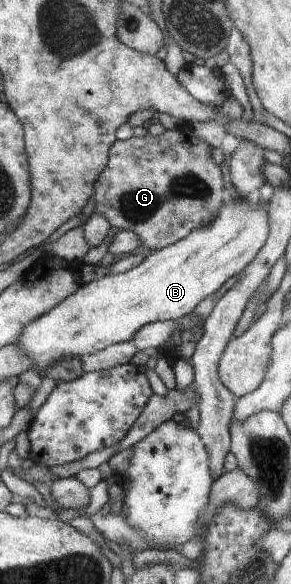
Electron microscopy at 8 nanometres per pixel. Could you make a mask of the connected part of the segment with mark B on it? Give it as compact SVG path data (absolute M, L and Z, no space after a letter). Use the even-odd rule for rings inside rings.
M240 198L235 203L223 203L216 216L207 225L189 233L183 240L168 244L159 251L151 251L143 261L129 271L107 274L82 284L67 300L45 313L40 320L33 321L21 336L23 353L35 359L35 368L43 372L65 357L91 358L91 353L105 349L115 343L132 340L143 325L155 321L175 321L188 316L203 299L207 299L233 275L243 272L262 251L271 233L268 221L269 203L252 198Z

